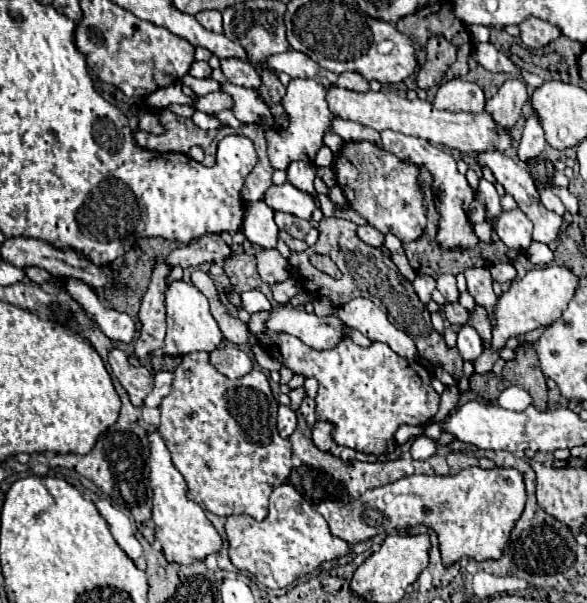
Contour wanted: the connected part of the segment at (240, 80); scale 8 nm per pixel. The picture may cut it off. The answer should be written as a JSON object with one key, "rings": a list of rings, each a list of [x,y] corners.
{"rings":[[[225,58],[221,60],[221,70],[225,74],[225,78],[237,86],[245,86],[245,88],[257,88],[261,84],[259,74],[255,72],[255,68],[239,58]]]}

